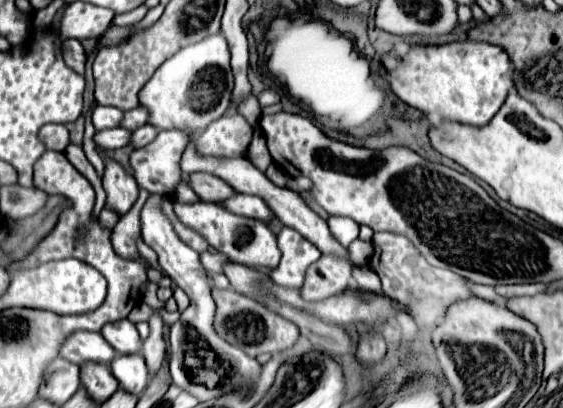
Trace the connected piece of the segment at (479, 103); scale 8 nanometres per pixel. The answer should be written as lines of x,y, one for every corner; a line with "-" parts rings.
461,40
437,46
415,44
401,58
399,66
389,72
389,84
399,100
425,114
437,114
443,120
471,126
485,126
501,108
513,84
505,78
509,68
511,60
505,50
489,42

